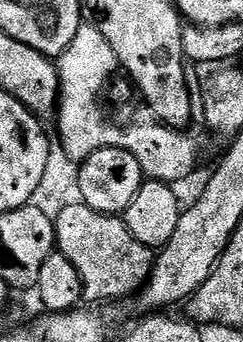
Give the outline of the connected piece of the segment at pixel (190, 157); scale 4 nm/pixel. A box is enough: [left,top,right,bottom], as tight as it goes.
[55,23,197,183]

